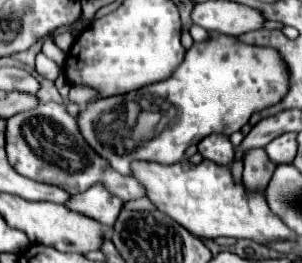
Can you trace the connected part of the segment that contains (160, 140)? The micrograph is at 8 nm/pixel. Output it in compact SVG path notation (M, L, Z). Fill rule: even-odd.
M210 35L210 41L194 43L192 49L188 49L184 61L168 79L124 95L90 101L78 113L76 121L84 141L102 159L106 159L114 171L118 171L120 175L132 175L134 161L154 161L160 165L180 163L190 145L198 145L210 133L228 131L228 135L232 135L234 131L240 131L254 111L262 111L262 107L278 103L278 99L286 95L286 67L282 67L282 61L278 59L278 55L274 55L274 51L270 51L268 47L258 49L238 43L234 37L228 35ZM136 101L144 101L142 107L138 107Z

